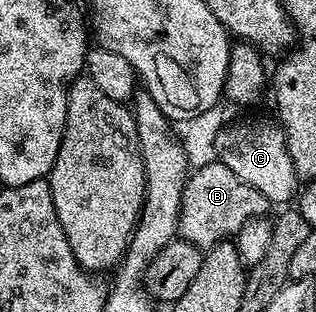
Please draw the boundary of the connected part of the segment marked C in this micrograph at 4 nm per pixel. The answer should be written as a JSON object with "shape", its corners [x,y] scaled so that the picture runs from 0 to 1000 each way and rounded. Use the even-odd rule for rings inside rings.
{"shape":[[[839,388],[722,397],[684,429],[677,484],[699,522],[718,529],[759,577],[782,583],[801,606],[816,606],[854,654],[902,651],[937,628],[946,567],[921,526],[918,494],[908,490],[902,423],[880,397]]]}

